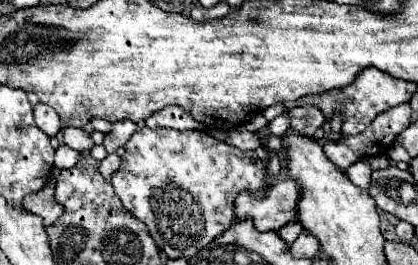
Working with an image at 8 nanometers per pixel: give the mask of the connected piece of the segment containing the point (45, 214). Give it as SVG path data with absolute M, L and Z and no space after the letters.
M47 183L43 189L27 195L23 199L23 207L29 213L41 215L45 227L49 227L51 223L55 223L59 219L59 215L63 215L63 207L59 207L59 203L55 203L55 195L53 195L55 185Z

